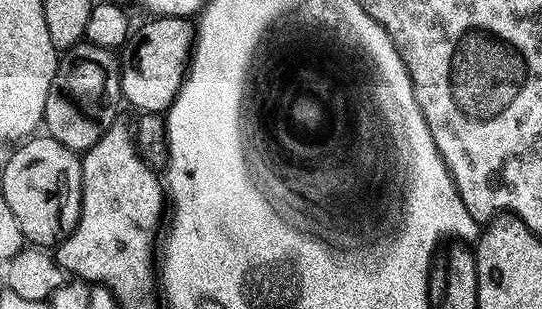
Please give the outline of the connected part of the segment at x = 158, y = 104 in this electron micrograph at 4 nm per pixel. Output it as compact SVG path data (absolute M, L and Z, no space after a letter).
M153 17L140 28L135 27L118 56L123 101L130 102L143 113L165 113L184 79L192 54L193 37L193 27L183 17Z

